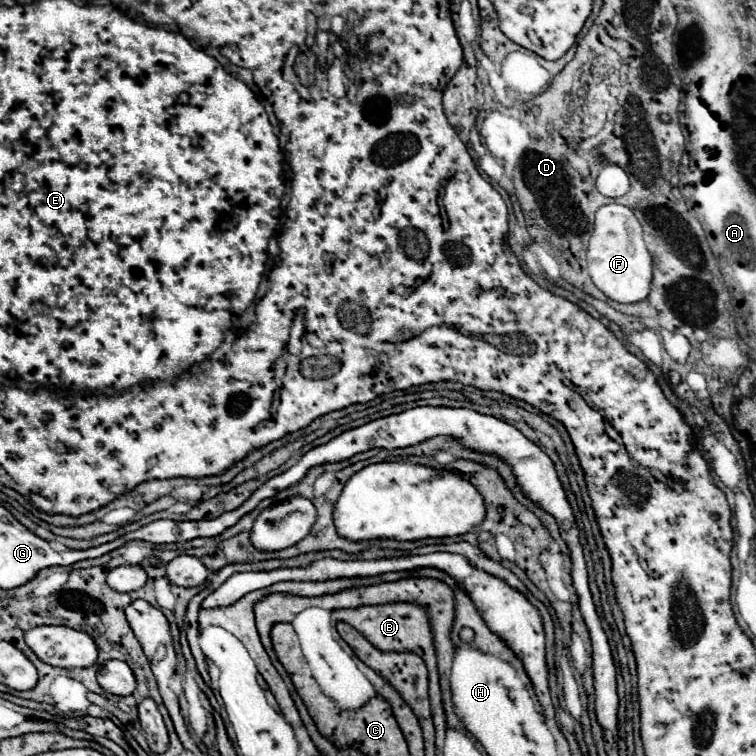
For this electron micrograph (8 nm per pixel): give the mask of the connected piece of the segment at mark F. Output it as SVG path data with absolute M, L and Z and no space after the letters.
M610 203L596 211L594 233L588 245L588 271L594 285L616 303L636 303L648 295L652 257L644 245L642 227L628 207Z

